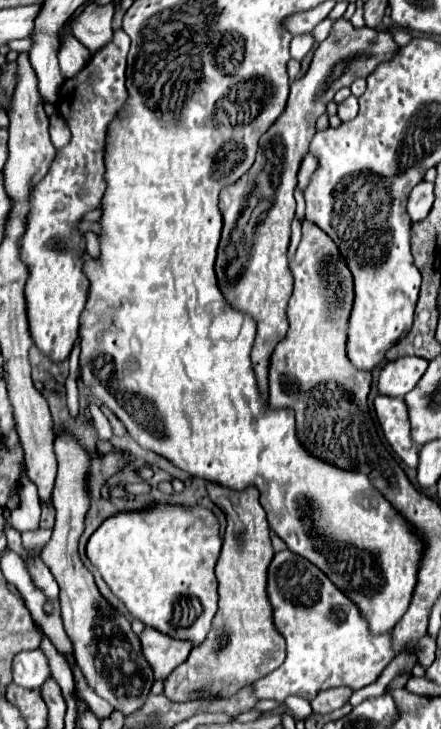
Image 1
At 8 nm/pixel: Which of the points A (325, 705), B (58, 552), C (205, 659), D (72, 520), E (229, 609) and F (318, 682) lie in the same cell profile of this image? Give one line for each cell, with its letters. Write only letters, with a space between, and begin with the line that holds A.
A
B D
C E
F

